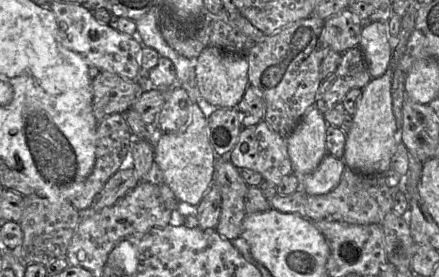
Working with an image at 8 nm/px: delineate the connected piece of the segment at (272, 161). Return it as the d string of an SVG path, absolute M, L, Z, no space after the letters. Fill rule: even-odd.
M264 120L242 129L234 148L227 155L227 158L235 167L256 171L262 175L264 180L276 185L280 183L283 177L293 174L288 154L287 138L273 131Z

